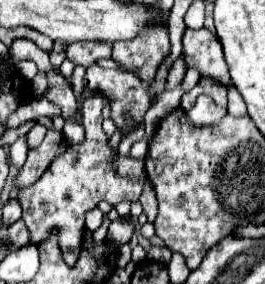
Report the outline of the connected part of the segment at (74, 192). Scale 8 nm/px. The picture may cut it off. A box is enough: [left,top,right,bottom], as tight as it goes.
[16,90,144,264]

